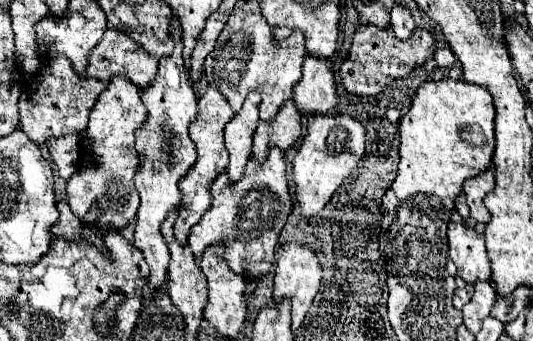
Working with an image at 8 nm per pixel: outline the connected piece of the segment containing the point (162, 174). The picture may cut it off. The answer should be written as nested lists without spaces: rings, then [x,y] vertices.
[[[178,20],[172,22],[172,28],[174,28],[176,48],[168,58],[162,58],[158,62],[156,80],[146,90],[142,90],[142,102],[148,110],[148,116],[146,122],[134,132],[136,150],[140,154],[140,166],[136,170],[136,188],[142,200],[138,208],[136,230],[134,230],[134,246],[144,254],[144,260],[150,266],[148,286],[154,290],[164,284],[168,272],[168,260],[170,260],[170,252],[162,238],[160,228],[172,210],[180,210],[178,182],[182,176],[186,176],[186,172],[196,162],[196,148],[188,136],[188,124],[196,118],[196,94],[184,68]]]

